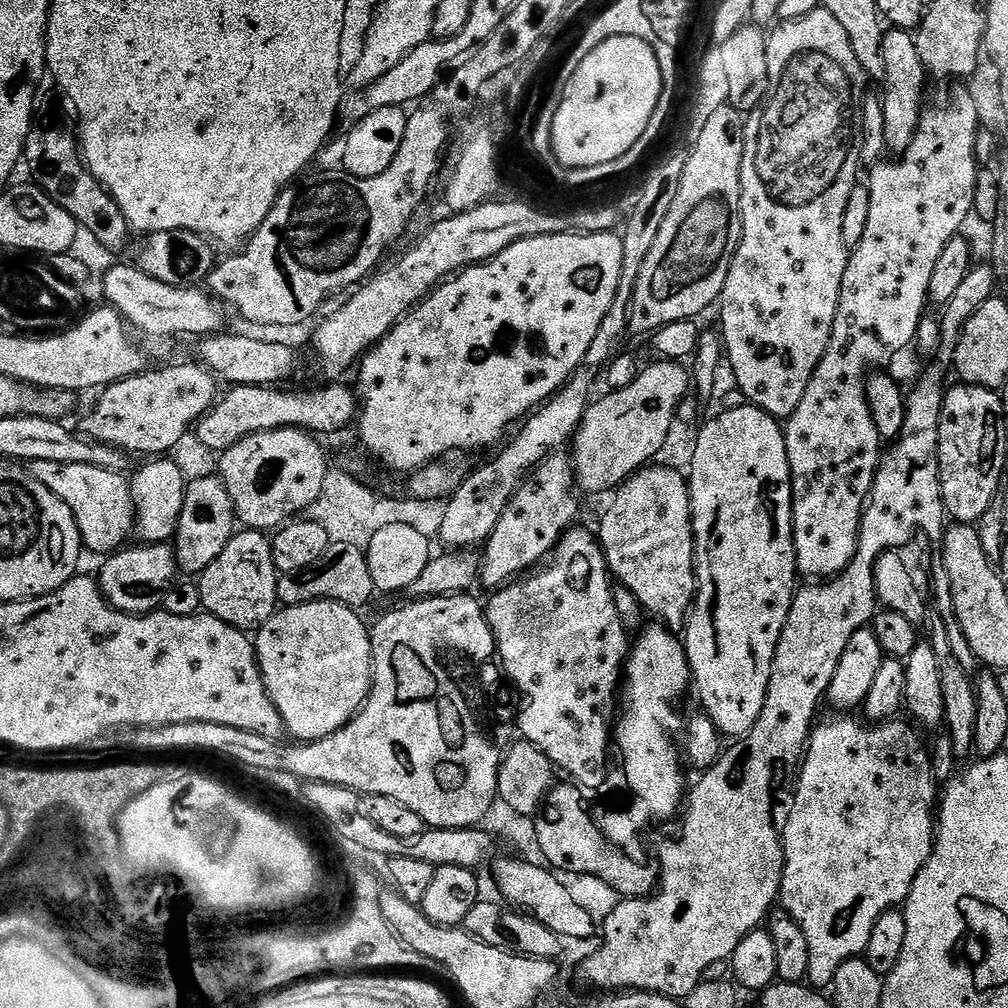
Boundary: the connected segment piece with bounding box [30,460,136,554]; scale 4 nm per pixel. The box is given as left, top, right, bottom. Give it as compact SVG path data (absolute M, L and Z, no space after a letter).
M37 460L31 461L30 471L38 482L42 482L42 486L46 486L46 490L70 506L70 514L74 514L74 522L87 551L89 548L92 552L111 554L125 543L123 540L128 535L133 535L136 511L132 509L132 490L129 481L121 473L102 470L98 466Z

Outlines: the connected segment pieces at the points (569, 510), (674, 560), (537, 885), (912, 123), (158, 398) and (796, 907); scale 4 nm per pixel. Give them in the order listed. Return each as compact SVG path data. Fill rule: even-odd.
M557 450L537 464L520 489L512 495L502 518L498 518L498 526L486 542L478 570L481 585L484 584L488 590L498 590L547 561L556 549L556 543L577 523L580 504L576 496L578 492L574 487L572 462L563 451Z
M660 463L639 468L615 489L616 497L600 520L598 539L609 573L638 598L645 613L657 612L669 632L680 634L696 599L692 499L685 473Z
M523 858L500 860L492 868L492 880L500 891L499 899L507 907L523 912L526 916L533 916L565 941L584 940L592 932L592 916L559 879L563 880L555 871L542 866L532 866Z
M888 30L880 42L880 57L884 63L884 92L882 99L885 118L885 146L889 153L902 154L916 133L924 100L924 76L926 69L918 54L916 37L908 30Z
M195 363L149 367L108 385L97 395L100 397L96 405L89 410L82 427L83 435L100 444L119 448L125 454L137 452L144 456L140 458L156 458L171 453L168 451L179 446L180 439L187 432L189 435L193 425L212 409L218 399L217 377L203 363Z
M900 718L883 722L860 720L828 720L825 724L817 723L813 727L812 734L808 738L808 747L798 768L800 777L796 780L792 809L788 812L788 821L785 824L783 821L782 824L784 877L780 883L779 899L782 901L783 911L790 913L798 922L802 934L806 934L806 946L810 946L810 966L806 980L817 990L831 985L834 974L838 974L838 966L842 966L842 962L863 957L870 942L870 934L874 930L874 922L889 909L899 909L908 899L914 878L918 878L922 866L930 858L934 843L934 805L938 800L938 783L932 775L929 745L924 745L920 741L919 734L915 732L917 729L911 723L903 724Z

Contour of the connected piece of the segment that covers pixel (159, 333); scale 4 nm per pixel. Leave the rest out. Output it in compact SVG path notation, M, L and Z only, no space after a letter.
M117 263L114 268L103 273L102 280L104 280L104 296L108 299L105 301L115 308L135 331L137 328L138 331L145 332L148 336L157 336L160 340L166 339L167 336L184 335L203 338L215 336L225 331L225 305L221 304L211 292L200 286L181 286L175 288L166 282L158 282L158 278L150 278L150 274L146 274L139 266L129 264Z

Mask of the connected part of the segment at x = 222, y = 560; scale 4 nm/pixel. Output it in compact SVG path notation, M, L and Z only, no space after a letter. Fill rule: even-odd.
M260 530L237 531L222 554L198 576L203 611L241 630L259 629L278 610L277 575L271 539Z

